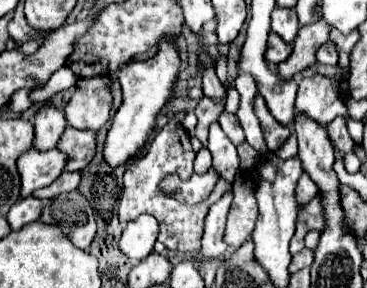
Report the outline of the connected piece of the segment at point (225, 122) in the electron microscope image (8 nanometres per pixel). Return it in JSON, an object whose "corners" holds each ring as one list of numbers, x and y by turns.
{"corners":[[222,111,220,117,218,117,218,123,222,125,224,133,228,135,228,139,230,139,234,145,240,145,242,141,246,141,244,135,242,135,242,127,240,127,236,115,232,115,232,113,228,113,228,111]]}

